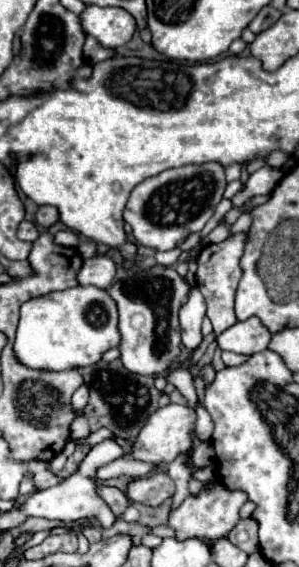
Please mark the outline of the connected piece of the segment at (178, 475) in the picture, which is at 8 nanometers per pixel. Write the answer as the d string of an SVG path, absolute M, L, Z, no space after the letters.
M181 455L177 457L167 473L171 475L171 479L175 481L175 495L173 495L173 507L179 507L183 503L183 499L189 495L189 479L191 479L191 471L185 467L185 461L187 461L187 455Z

